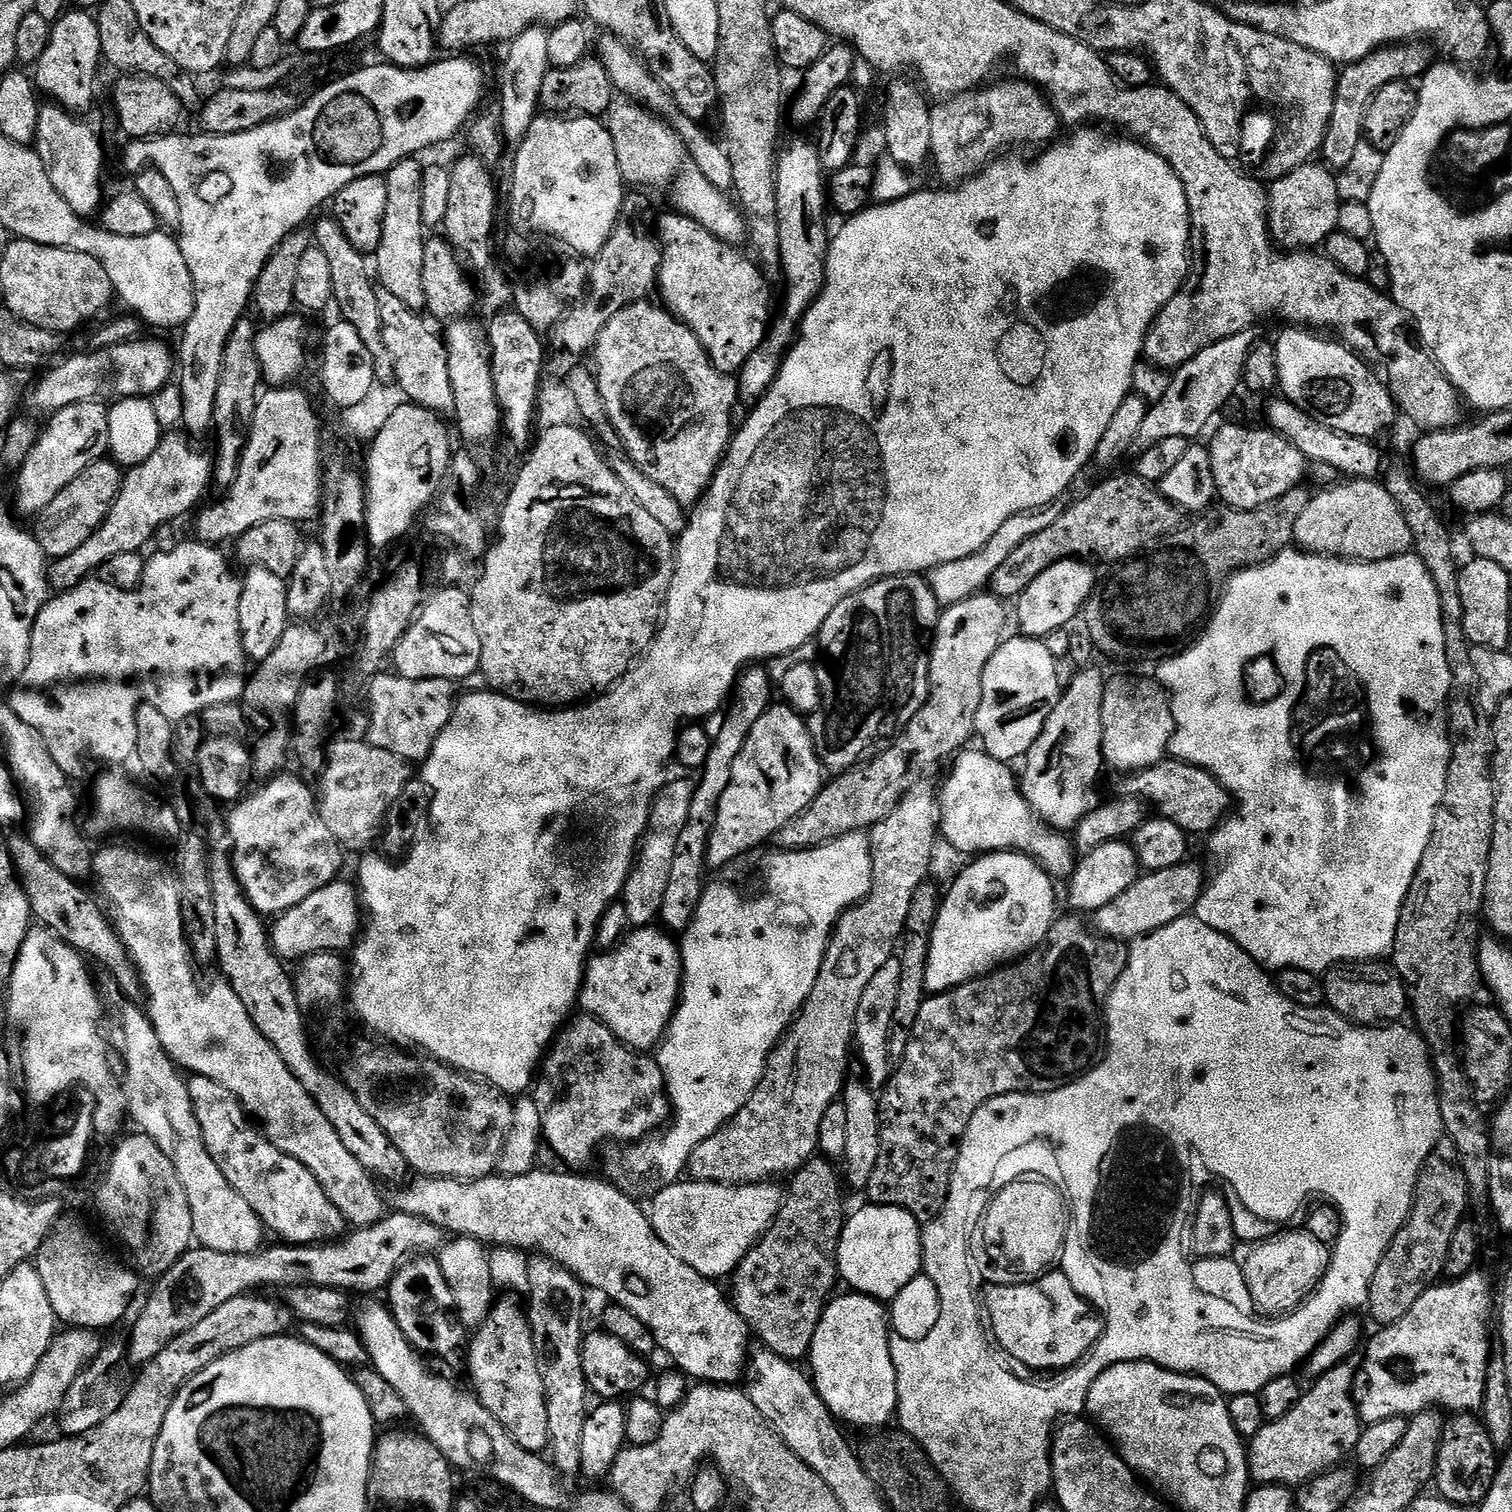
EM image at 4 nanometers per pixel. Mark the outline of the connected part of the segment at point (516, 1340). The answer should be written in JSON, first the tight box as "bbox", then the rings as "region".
{"bbox":[466,1299,548,1453],"region":[[[497,1299],[492,1311],[475,1329],[466,1348],[466,1365],[472,1375],[471,1387],[494,1419],[511,1434],[516,1445],[528,1452],[543,1453],[548,1448],[546,1394],[542,1374],[536,1369],[532,1331],[525,1309],[512,1300]]]}

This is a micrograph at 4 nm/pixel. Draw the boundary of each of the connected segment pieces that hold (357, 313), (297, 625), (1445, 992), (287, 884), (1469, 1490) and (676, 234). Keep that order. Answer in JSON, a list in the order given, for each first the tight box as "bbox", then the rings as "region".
[{"bbox":[314,215,392,370],"region":[[[321,215],[315,221],[317,224],[316,232],[314,231],[314,244],[315,247],[322,250],[322,254],[326,254],[326,259],[330,262],[330,270],[332,277],[334,277],[332,298],[335,307],[340,307],[339,315],[342,319],[350,326],[354,326],[354,330],[358,330],[362,342],[366,342],[372,359],[376,361],[377,365],[384,370],[391,369],[392,359],[390,354],[386,354],[386,346],[382,342],[382,334],[380,333],[382,322],[378,318],[377,285],[370,275],[369,261],[368,264],[364,261],[367,260],[365,253],[350,246],[350,238],[346,238],[346,234],[342,234],[342,226],[338,226],[336,219],[331,215],[323,216]]]},{"bbox":[242,619,348,713],"region":[[[321,619],[319,622],[292,622],[288,629],[282,634],[278,646],[274,646],[274,651],[270,653],[270,658],[259,661],[255,665],[256,673],[247,677],[244,694],[242,697],[245,705],[253,704],[256,708],[261,708],[264,712],[288,712],[291,713],[296,707],[296,699],[302,690],[302,686],[308,677],[332,666],[335,660],[340,660],[347,650],[348,644],[344,641],[344,636],[340,633],[340,628],[330,621]]]},{"bbox":[1382,476,1496,1225],"region":[[[1388,476],[1383,477],[1382,483],[1386,491],[1390,494],[1390,498],[1394,498],[1394,502],[1398,502],[1398,510],[1402,510],[1402,518],[1406,518],[1406,526],[1410,526],[1410,534],[1412,535],[1412,543],[1414,545],[1415,555],[1419,556],[1421,562],[1426,566],[1426,570],[1430,574],[1430,578],[1434,578],[1434,586],[1438,590],[1438,598],[1440,599],[1440,605],[1442,606],[1442,634],[1446,638],[1446,663],[1450,666],[1450,694],[1448,695],[1448,738],[1452,746],[1452,757],[1448,760],[1448,773],[1446,774],[1446,790],[1444,791],[1444,797],[1442,802],[1438,806],[1436,811],[1436,817],[1434,818],[1434,830],[1430,834],[1430,846],[1426,846],[1426,854],[1422,854],[1422,862],[1418,866],[1418,874],[1414,874],[1414,882],[1410,886],[1410,890],[1406,894],[1406,902],[1402,906],[1402,914],[1400,915],[1400,921],[1398,922],[1398,930],[1396,931],[1396,937],[1394,938],[1394,946],[1390,953],[1390,964],[1394,969],[1397,976],[1400,977],[1400,981],[1404,983],[1405,988],[1408,989],[1408,995],[1410,997],[1410,1012],[1420,1025],[1418,1025],[1418,1031],[1421,1036],[1428,1042],[1429,1049],[1435,1050],[1436,1053],[1432,1057],[1432,1066],[1436,1070],[1436,1082],[1438,1085],[1438,1091],[1440,1094],[1440,1113],[1442,1114],[1442,1122],[1444,1123],[1444,1136],[1447,1139],[1452,1139],[1452,1144],[1456,1147],[1454,1151],[1455,1159],[1458,1161],[1460,1169],[1466,1174],[1466,1182],[1468,1183],[1468,1198],[1471,1207],[1474,1209],[1474,1216],[1476,1212],[1475,1223],[1477,1225],[1484,1224],[1487,1220],[1490,1220],[1490,1208],[1488,1202],[1488,1191],[1490,1190],[1490,1158],[1492,1157],[1492,1133],[1490,1131],[1489,1121],[1484,1121],[1481,1105],[1476,1103],[1476,1093],[1472,1091],[1472,1085],[1468,1082],[1468,1077],[1462,1067],[1462,1056],[1459,1051],[1456,1052],[1444,1052],[1452,1043],[1457,1043],[1458,1040],[1458,1016],[1456,1020],[1456,1011],[1471,998],[1476,992],[1476,984],[1478,988],[1478,977],[1480,976],[1480,965],[1478,963],[1478,941],[1481,939],[1482,933],[1480,933],[1481,921],[1478,917],[1481,915],[1484,906],[1484,891],[1486,890],[1486,878],[1488,877],[1488,863],[1490,862],[1490,846],[1492,845],[1492,831],[1494,830],[1494,814],[1496,813],[1496,781],[1492,775],[1492,758],[1494,755],[1494,749],[1492,746],[1492,720],[1489,713],[1485,712],[1480,707],[1480,683],[1478,682],[1478,670],[1474,670],[1474,658],[1472,657],[1473,645],[1469,644],[1466,638],[1466,626],[1462,626],[1462,594],[1458,590],[1458,582],[1460,581],[1460,573],[1458,571],[1458,563],[1456,564],[1456,556],[1452,553],[1452,536],[1448,533],[1448,528],[1444,525],[1444,520],[1438,513],[1432,509],[1430,501],[1424,497],[1425,489],[1423,487],[1418,488],[1413,482],[1413,477],[1408,476]]]},{"bbox":[226,774,346,918],"region":[[[277,774],[261,783],[264,785],[256,793],[253,791],[245,795],[226,816],[228,839],[232,842],[232,868],[242,886],[244,897],[252,909],[264,918],[279,916],[298,906],[298,902],[310,898],[314,890],[332,883],[341,875],[340,867],[346,857],[345,849],[341,848],[334,834],[330,834],[326,822],[322,822],[317,793],[313,789],[311,792],[298,777],[288,775]]]},{"bbox":[1434,1414,1497,1510],"region":[[[1458,1414],[1445,1423],[1434,1477],[1434,1488],[1441,1500],[1459,1504],[1464,1510],[1468,1510],[1471,1504],[1472,1507],[1479,1506],[1494,1482],[1497,1467],[1496,1447],[1479,1415]]]},{"bbox":[658,215,770,374],"region":[[[671,215],[661,218],[660,228],[658,224],[658,243],[661,247],[658,296],[660,292],[661,298],[665,300],[663,303],[670,309],[671,314],[698,337],[718,371],[725,374],[739,373],[746,358],[750,358],[750,354],[758,350],[770,327],[768,288],[764,285],[766,277],[755,259],[748,254],[743,256],[737,245],[714,238],[714,234],[698,226],[698,222],[688,216]]]}]

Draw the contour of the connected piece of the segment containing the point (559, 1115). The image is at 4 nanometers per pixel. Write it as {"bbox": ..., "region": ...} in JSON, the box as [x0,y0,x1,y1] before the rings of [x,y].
{"bbox":[534,1016,672,1170],"region":[[[578,1016],[552,1041],[534,1084],[534,1099],[541,1119],[543,1143],[552,1147],[553,1154],[568,1170],[587,1169],[584,1167],[595,1158],[596,1151],[611,1140],[617,1140],[617,1145],[627,1146],[659,1133],[672,1116],[672,1104],[668,1100],[668,1088],[664,1085],[659,1059],[648,1054],[637,1054],[627,1048],[595,1016]]]}

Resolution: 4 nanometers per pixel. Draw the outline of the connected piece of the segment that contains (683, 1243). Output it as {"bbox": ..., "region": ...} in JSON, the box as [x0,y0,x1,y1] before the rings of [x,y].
{"bbox":[650,1178,782,1281],"region":[[[691,1178],[681,1179],[675,1184],[666,1184],[659,1189],[660,1193],[652,1200],[652,1208],[650,1207],[650,1219],[652,1221],[652,1229],[658,1234],[658,1238],[670,1246],[670,1250],[674,1250],[674,1254],[678,1254],[678,1258],[682,1258],[682,1262],[686,1266],[694,1266],[694,1270],[698,1270],[698,1274],[708,1277],[709,1280],[719,1281],[720,1276],[724,1278],[731,1277],[732,1273],[744,1260],[744,1255],[749,1252],[751,1248],[756,1245],[756,1241],[763,1236],[764,1232],[772,1225],[774,1218],[778,1214],[782,1203],[781,1189],[776,1189],[777,1185],[772,1182],[765,1182],[763,1184],[711,1184],[702,1182],[701,1180],[694,1180]]]}

